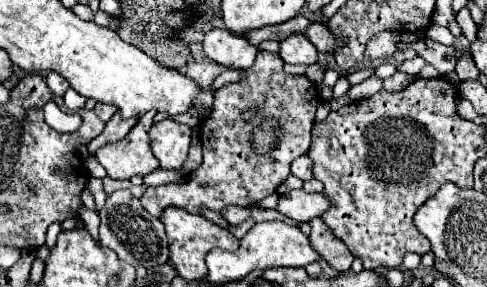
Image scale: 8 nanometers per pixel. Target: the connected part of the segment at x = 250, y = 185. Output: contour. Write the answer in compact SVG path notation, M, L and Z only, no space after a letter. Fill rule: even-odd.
M259 51L255 63L245 71L243 81L223 85L215 91L213 111L201 125L201 145L203 145L203 163L193 171L187 181L173 185L145 187L141 205L153 215L161 217L165 207L181 207L189 213L201 215L201 207L207 207L215 213L231 205L249 207L261 199L273 195L277 187L291 175L291 163L295 157L309 151L311 127L315 119L315 109L319 105L319 93L315 83L305 75L289 75L283 71L283 61L277 53ZM247 107L261 109L261 121L275 119L277 131L281 131L279 143L259 159L255 147L251 147L251 129L255 123L245 123L241 111Z

